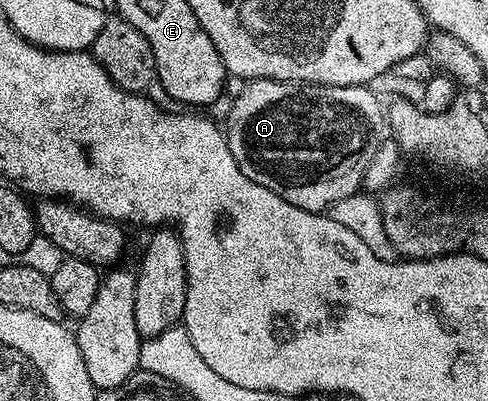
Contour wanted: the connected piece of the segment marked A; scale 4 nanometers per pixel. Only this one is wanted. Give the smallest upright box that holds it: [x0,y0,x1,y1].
[225,79,385,213]

